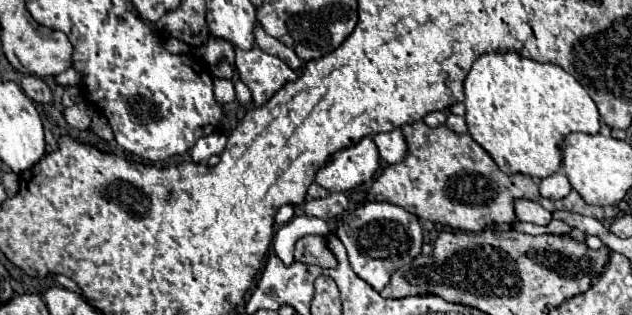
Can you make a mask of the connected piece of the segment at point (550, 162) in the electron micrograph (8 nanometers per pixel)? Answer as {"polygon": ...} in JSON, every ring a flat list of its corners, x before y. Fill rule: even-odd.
{"polygon":[[491,52,475,60,465,78,465,120,473,140,483,146,505,174,529,174,533,178,547,178,561,166,561,142,571,132,599,132,599,112,585,88,561,66,541,64,517,52]]}

